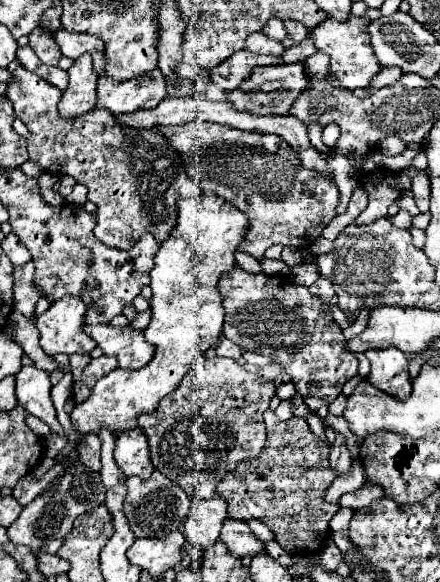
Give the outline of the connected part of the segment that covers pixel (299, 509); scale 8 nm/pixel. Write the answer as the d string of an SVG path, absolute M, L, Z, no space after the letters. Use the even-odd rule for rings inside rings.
M266 410L266 444L258 458L240 462L228 472L216 494L228 502L228 516L240 520L262 520L276 536L276 542L288 554L304 554L320 550L328 532L328 522L340 508L322 500L324 490L336 478L328 464L328 442L312 436L304 418L282 422L272 410Z

